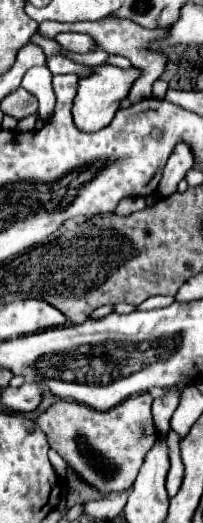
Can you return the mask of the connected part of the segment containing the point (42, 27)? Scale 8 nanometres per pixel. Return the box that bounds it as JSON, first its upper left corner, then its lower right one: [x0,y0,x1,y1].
[39,18,169,104]

